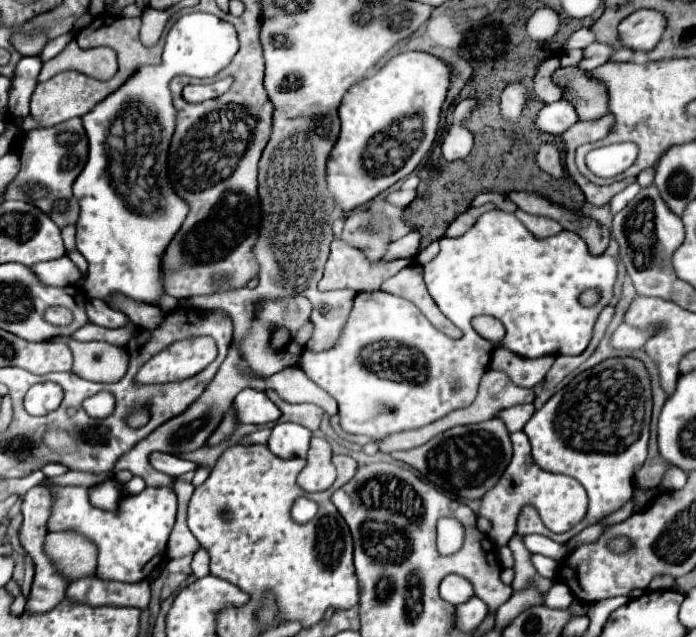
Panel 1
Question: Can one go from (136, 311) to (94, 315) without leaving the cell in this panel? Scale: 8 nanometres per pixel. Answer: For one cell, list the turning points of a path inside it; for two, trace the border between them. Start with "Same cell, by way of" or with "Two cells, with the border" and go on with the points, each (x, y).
Two cells, with the border (105, 301), (110, 308), (124, 312), (131, 321)

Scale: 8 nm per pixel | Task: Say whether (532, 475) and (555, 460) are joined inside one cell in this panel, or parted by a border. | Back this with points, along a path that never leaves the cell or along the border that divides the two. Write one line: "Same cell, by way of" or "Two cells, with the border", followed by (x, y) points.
Two cells, with the border (523, 431), (529, 438), (532, 458), (542, 470), (575, 478), (586, 489), (588, 507), (586, 515), (580, 522)

